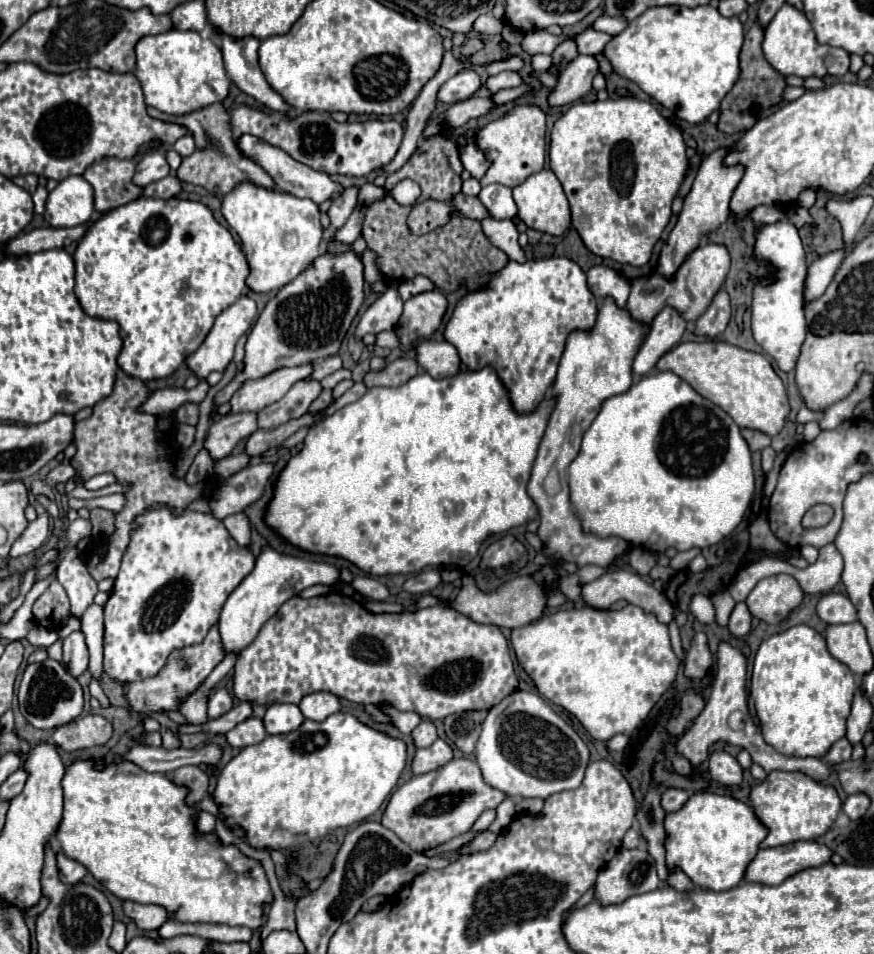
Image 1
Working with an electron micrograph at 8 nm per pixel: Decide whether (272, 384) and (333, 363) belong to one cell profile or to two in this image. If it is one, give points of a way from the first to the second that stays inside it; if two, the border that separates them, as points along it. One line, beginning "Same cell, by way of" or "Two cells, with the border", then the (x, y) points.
Two cells, with the border (306, 379), (312, 373), (313, 364)

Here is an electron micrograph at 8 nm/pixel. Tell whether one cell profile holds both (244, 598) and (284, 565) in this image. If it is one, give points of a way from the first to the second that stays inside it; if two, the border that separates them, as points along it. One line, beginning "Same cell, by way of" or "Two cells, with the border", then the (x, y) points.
Same cell, by way of (247, 603), (255, 588)

